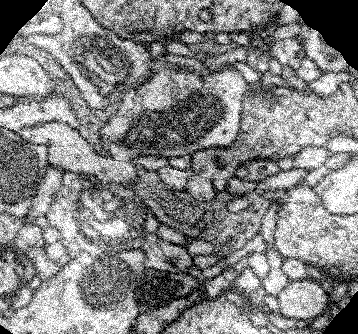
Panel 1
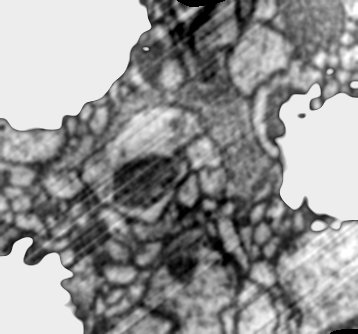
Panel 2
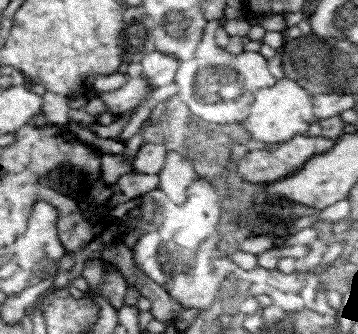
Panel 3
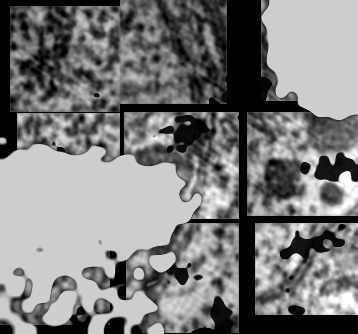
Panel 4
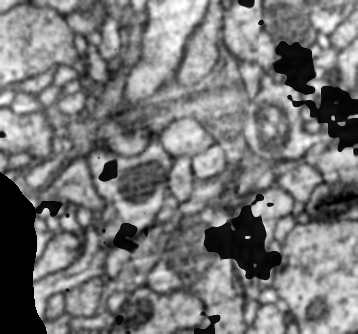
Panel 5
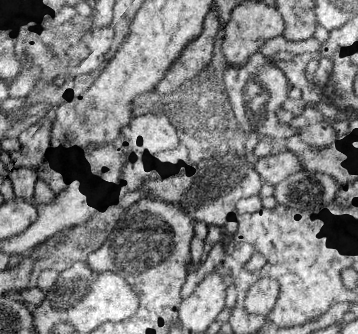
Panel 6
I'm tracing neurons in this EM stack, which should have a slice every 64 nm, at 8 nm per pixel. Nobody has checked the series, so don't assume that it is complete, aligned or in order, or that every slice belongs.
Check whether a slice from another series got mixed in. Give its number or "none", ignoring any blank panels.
4

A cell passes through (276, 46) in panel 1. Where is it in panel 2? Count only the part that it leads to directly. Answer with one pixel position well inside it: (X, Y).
(26, 221)

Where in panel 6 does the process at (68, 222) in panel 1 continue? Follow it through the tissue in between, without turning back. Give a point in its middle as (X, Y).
(256, 93)

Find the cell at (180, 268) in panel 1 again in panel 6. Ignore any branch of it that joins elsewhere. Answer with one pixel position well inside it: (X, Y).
(272, 169)

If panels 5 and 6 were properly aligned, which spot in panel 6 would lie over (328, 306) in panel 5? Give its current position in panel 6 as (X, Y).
(270, 295)

